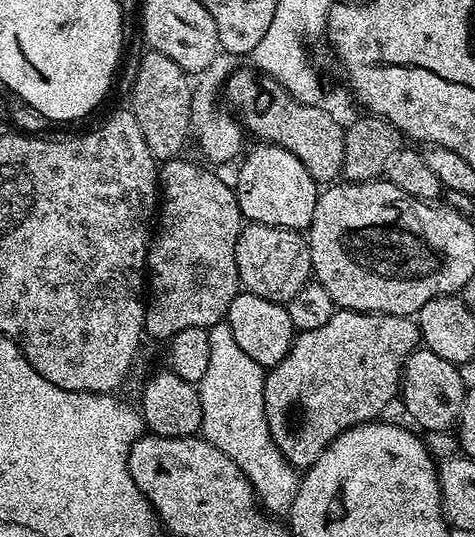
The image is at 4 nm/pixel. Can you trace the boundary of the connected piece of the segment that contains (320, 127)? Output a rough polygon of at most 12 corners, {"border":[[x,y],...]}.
{"border":[[254,67],[228,76],[225,105],[259,143],[301,159],[317,183],[343,172],[345,125],[300,105]]}

